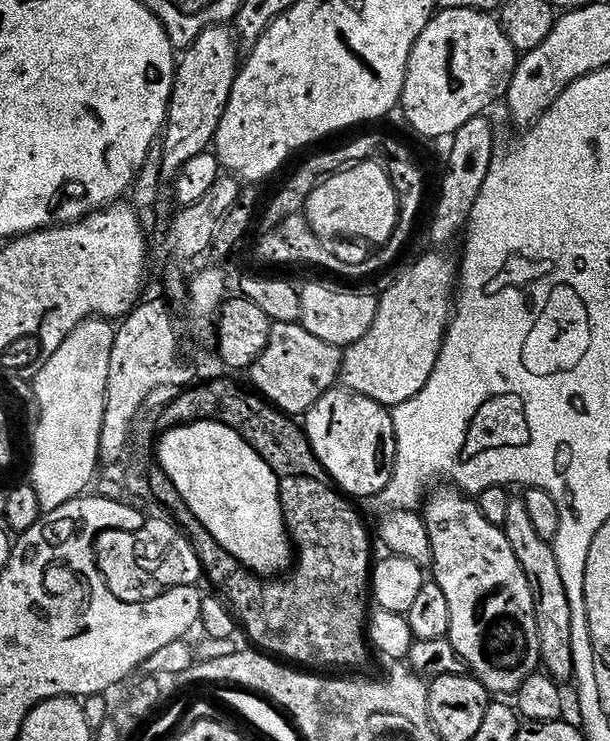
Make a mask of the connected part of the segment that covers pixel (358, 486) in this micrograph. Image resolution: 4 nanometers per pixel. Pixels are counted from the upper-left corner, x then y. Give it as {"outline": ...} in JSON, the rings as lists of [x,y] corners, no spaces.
{"outline":[[[337,386],[321,392],[317,401],[302,414],[302,431],[308,437],[316,460],[333,485],[340,480],[335,486],[337,489],[344,484],[341,493],[345,488],[352,488],[352,498],[358,492],[367,492],[370,498],[377,497],[384,493],[392,479],[396,450],[394,422],[389,409],[380,412],[384,405],[376,408],[378,404],[362,394]]]}

